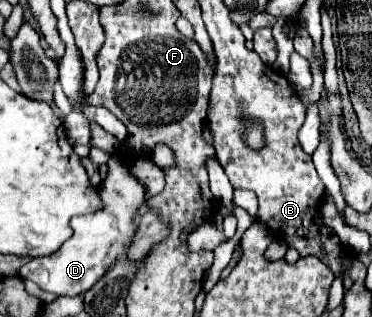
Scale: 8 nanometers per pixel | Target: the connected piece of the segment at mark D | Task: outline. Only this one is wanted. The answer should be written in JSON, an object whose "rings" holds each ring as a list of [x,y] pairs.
{"rings":[[[113,155],[109,159],[109,175],[107,179],[99,185],[101,189],[101,199],[103,199],[103,209],[97,213],[89,215],[79,215],[71,219],[73,227],[73,237],[61,245],[59,251],[55,251],[49,257],[41,259],[31,259],[27,265],[19,269],[19,277],[31,279],[37,283],[43,291],[49,291],[57,297],[73,297],[89,291],[93,283],[97,283],[109,267],[127,253],[129,243],[135,235],[137,219],[139,219],[139,207],[143,205],[145,197],[145,187],[129,173],[129,167],[123,163],[119,155]]]}

